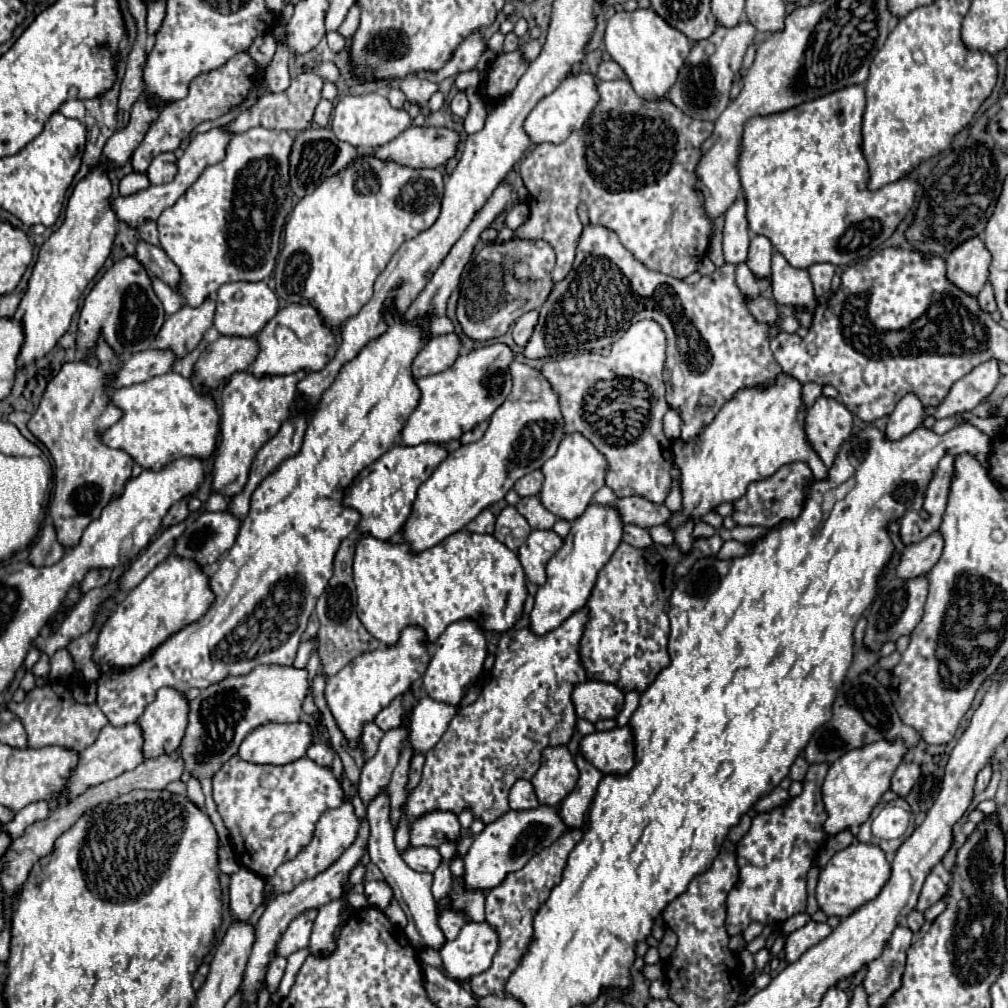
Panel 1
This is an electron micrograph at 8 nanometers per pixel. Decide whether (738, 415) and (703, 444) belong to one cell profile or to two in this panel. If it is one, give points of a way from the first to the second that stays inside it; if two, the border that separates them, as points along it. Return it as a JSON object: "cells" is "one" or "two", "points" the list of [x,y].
{"cells":"one","points":[[716,439]]}

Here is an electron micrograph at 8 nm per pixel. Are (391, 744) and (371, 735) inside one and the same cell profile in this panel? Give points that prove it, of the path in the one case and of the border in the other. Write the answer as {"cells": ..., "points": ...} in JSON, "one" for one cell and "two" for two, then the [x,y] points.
{"cells":"two","points":[[367,762],[376,754],[384,732]]}

